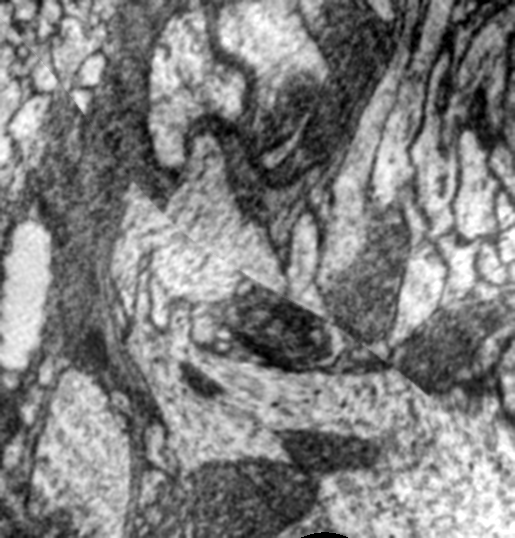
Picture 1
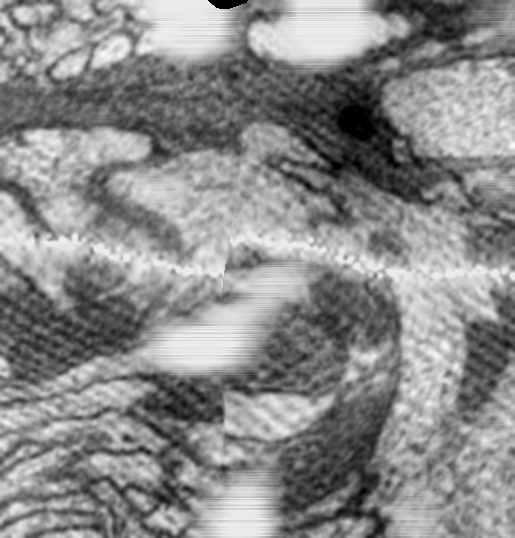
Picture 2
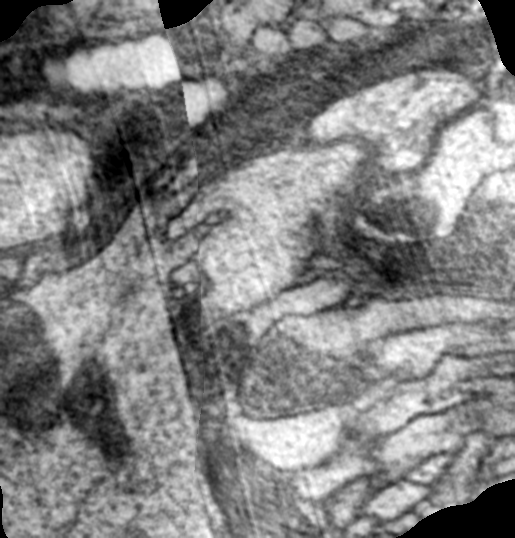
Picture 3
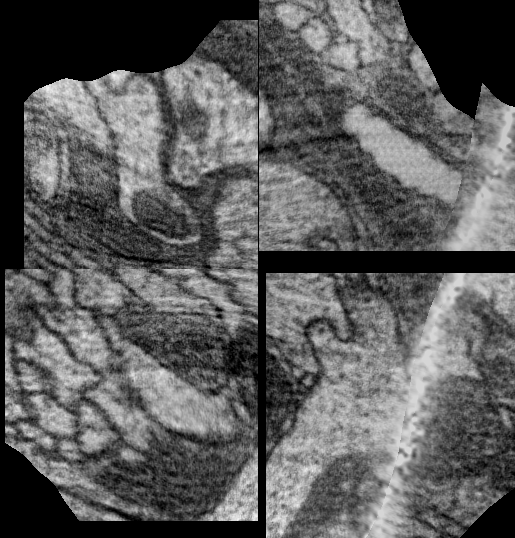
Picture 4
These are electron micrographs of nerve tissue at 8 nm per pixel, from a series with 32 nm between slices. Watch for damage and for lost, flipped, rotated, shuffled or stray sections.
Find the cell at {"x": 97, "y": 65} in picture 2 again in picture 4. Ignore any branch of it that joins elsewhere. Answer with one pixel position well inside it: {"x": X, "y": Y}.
{"x": 316, "y": 33}

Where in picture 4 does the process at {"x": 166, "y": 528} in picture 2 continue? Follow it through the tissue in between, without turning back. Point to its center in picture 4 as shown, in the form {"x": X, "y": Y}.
{"x": 55, "y": 419}

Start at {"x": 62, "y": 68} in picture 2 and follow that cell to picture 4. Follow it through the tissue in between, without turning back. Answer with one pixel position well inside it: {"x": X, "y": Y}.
{"x": 293, "y": 17}

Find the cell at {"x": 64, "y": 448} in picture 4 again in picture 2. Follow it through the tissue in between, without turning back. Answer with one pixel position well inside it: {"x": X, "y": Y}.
{"x": 194, "y": 535}

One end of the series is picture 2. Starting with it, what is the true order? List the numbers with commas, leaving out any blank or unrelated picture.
2, 1, 3, 4

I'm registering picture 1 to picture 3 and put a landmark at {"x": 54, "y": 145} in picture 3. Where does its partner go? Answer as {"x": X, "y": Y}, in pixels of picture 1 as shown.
{"x": 63, "y": 396}

